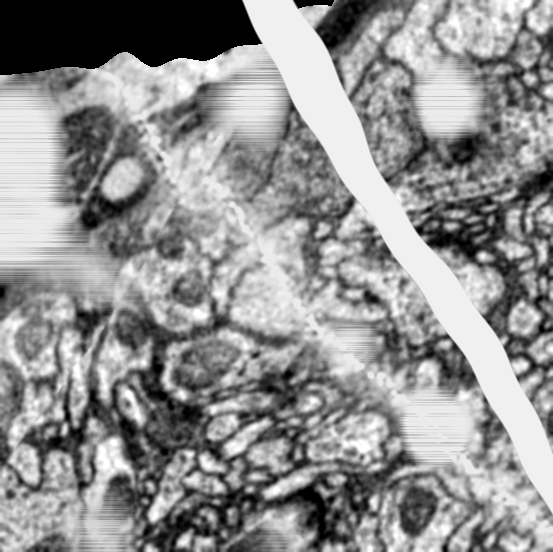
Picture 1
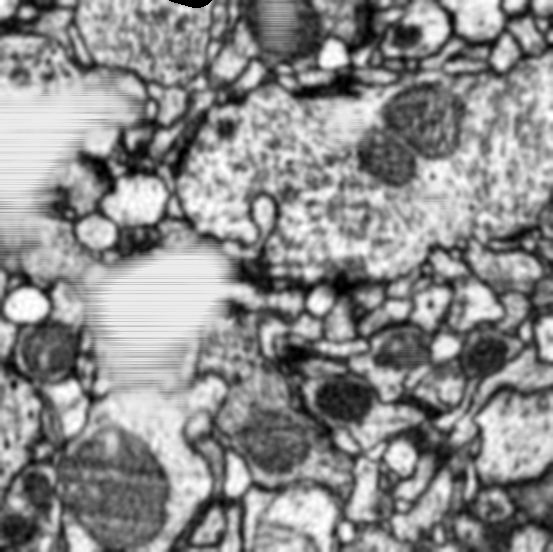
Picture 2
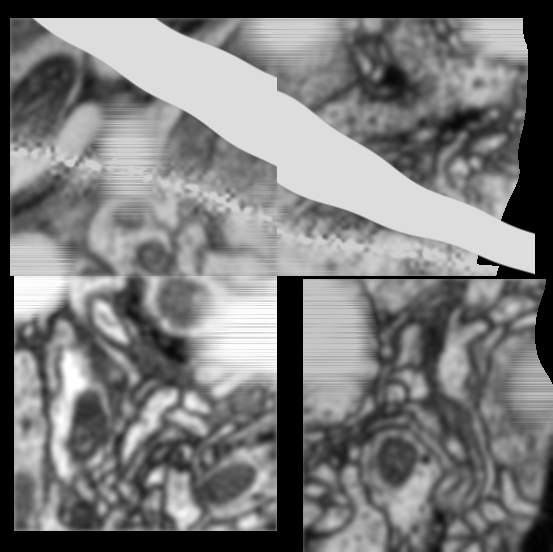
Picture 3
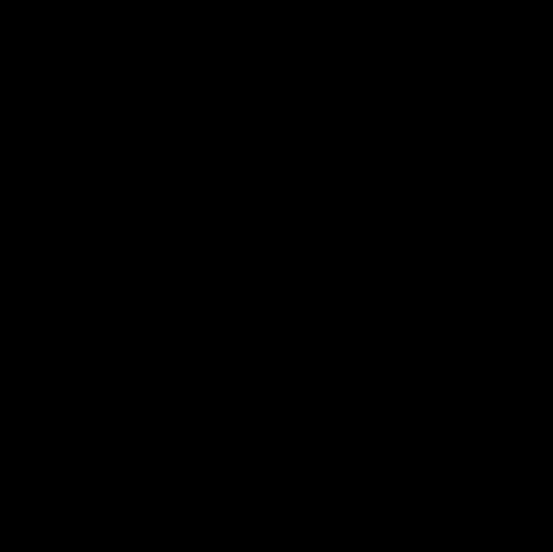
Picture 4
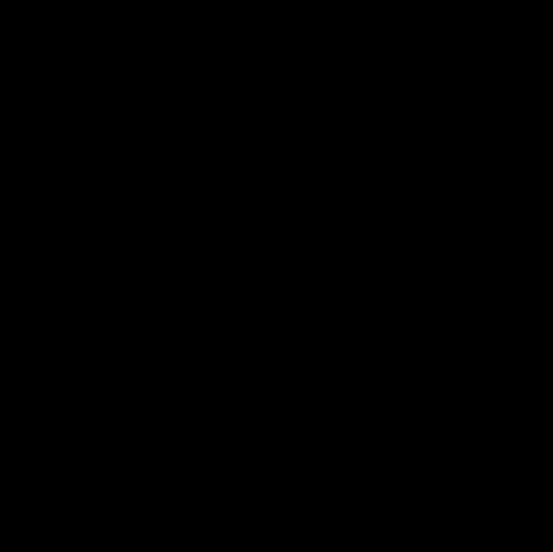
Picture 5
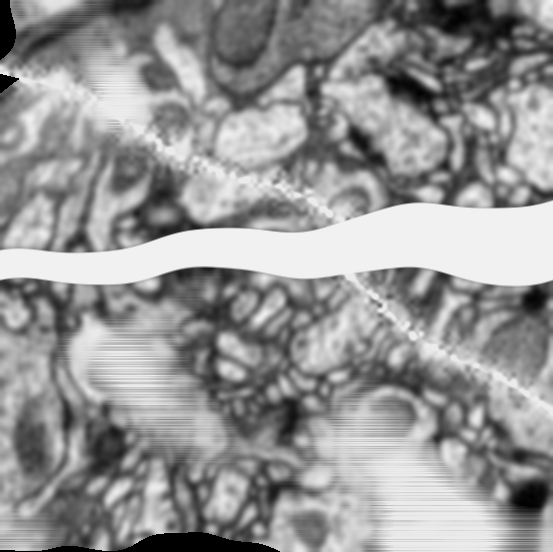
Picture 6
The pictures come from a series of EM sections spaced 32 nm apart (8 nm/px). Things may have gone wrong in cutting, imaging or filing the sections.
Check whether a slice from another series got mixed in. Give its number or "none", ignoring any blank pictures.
2

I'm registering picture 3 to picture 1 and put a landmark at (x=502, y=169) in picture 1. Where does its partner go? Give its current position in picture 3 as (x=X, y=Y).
(x=417, y=111)

